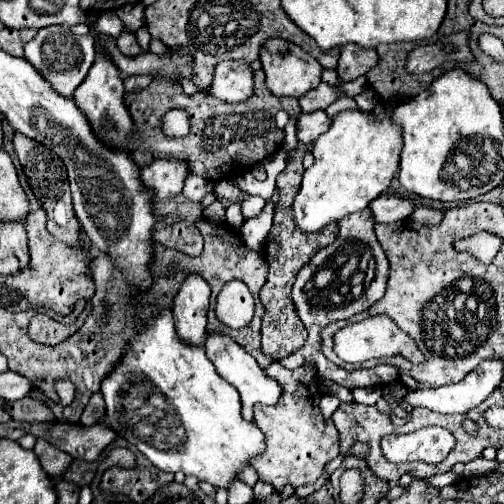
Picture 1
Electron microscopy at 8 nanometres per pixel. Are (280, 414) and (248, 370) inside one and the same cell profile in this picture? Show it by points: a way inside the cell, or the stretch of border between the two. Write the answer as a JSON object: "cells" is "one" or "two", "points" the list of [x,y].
{"cells":"two","points":[[253,421],[253,407],[257,403],[276,405],[284,393],[284,387],[281,387],[278,380],[265,375],[265,369]]}

